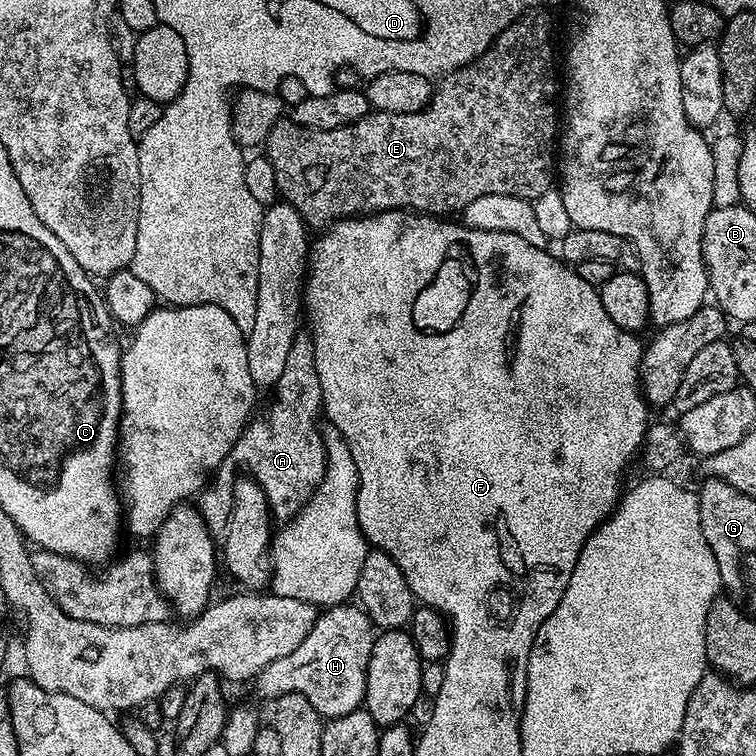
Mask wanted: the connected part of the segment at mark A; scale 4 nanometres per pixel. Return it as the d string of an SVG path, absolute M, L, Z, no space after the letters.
M297 335L294 346L290 346L286 370L282 370L282 378L278 378L278 382L271 388L270 396L272 401L264 416L257 415L244 427L238 442L216 469L210 486L199 493L200 517L213 534L223 533L228 527L232 485L238 479L236 468L245 468L248 471L245 473L260 485L273 517L280 522L287 522L297 516L314 494L318 482L322 482L326 470L326 450L320 433L321 425L316 424L316 419L321 419L324 399L316 373L314 346L307 335Z

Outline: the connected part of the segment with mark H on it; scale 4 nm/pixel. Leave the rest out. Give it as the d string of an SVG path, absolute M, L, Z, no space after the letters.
M349 602L325 608L301 644L286 658L278 658L278 662L270 662L270 666L263 668L255 676L254 685L268 702L274 702L282 694L297 692L308 699L321 718L350 714L364 702L373 639L374 625L363 607Z

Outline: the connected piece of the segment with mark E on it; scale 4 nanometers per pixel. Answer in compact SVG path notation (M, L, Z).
M547 11L525 12L513 22L505 32L501 32L496 42L474 62L439 77L433 87L432 99L427 108L410 114L390 114L369 111L358 122L342 126L338 130L310 130L298 126L291 118L281 118L270 130L266 141L268 164L276 171L276 188L287 203L294 205L305 225L312 230L323 230L338 220L350 220L373 212L389 212L395 208L411 210L417 214L463 213L470 202L483 198L486 194L510 194L510 198L534 201L554 187L554 177L558 172L558 84L556 88L556 56L552 53L552 20Z

